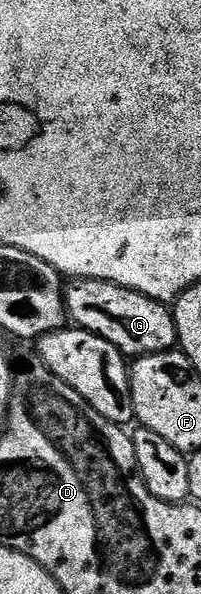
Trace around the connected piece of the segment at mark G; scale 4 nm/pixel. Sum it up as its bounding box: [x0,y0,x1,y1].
[65,279,178,357]

